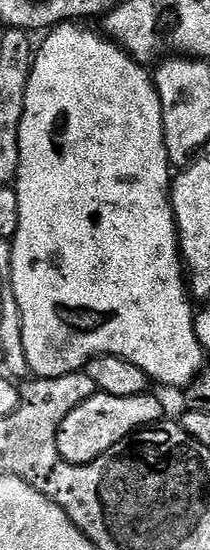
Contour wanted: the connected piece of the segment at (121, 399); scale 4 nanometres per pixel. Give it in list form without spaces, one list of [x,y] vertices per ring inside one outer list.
[[[95,391],[91,397],[84,399],[60,423],[60,431],[56,435],[56,443],[60,455],[68,463],[73,465],[91,465],[100,455],[112,451],[116,443],[120,443],[126,437],[131,437],[140,429],[158,424],[163,420],[162,405],[156,398],[150,397],[149,392],[140,395],[110,395]]]

